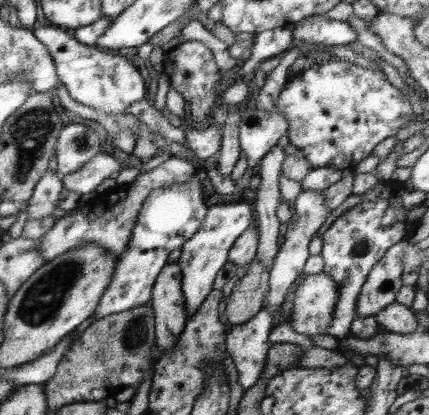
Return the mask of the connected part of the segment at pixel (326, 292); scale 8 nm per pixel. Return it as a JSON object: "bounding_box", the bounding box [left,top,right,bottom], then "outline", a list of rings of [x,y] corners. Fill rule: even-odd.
{"bounding_box":[290,273,338,337],"outline":[[[320,273],[304,275],[295,292],[290,324],[294,331],[308,337],[326,335],[338,302],[336,282]]]}

